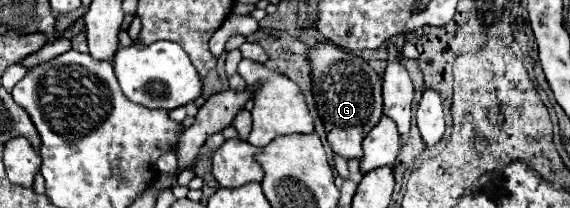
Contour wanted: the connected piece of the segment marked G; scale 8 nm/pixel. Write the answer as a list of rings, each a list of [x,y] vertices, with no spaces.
[[[316,43],[308,53],[312,63],[314,99],[318,115],[324,121],[328,143],[336,155],[358,159],[362,155],[362,139],[382,117],[382,79],[370,69],[362,57],[344,53],[334,43]]]

